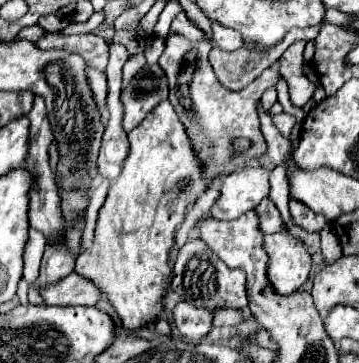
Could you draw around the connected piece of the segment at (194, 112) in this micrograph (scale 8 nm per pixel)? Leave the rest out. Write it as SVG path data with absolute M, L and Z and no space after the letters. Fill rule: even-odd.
M169 35L165 39L165 49L159 57L159 65L169 79L169 101L173 103L181 123L187 127L187 135L195 147L195 153L205 165L205 173L209 177L215 177L215 175L225 177L233 171L241 171L253 159L259 159L265 155L267 143L261 135L257 101L261 99L267 87L275 87L275 83L282 77L277 70L267 68L261 73L261 79L255 79L241 91L229 91L217 81L207 61L211 47L213 45L209 41L191 43L189 39L183 39L183 35ZM237 137L251 139L253 145L249 151L233 157L231 143Z

